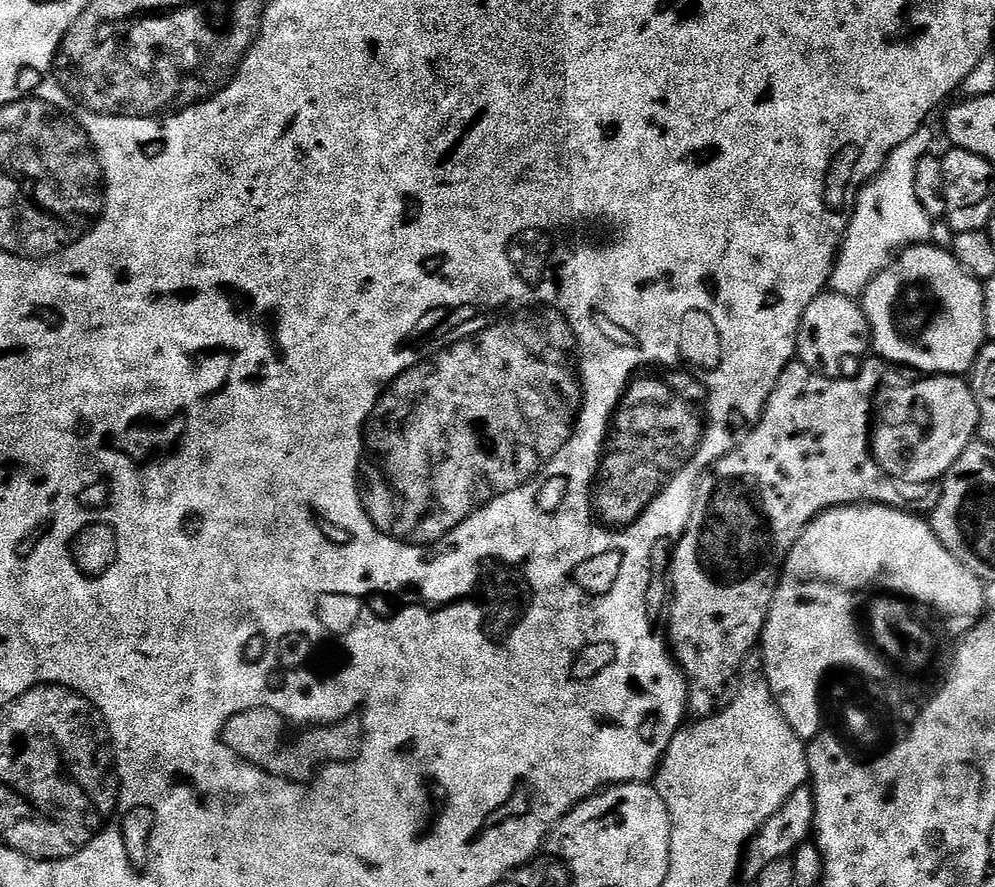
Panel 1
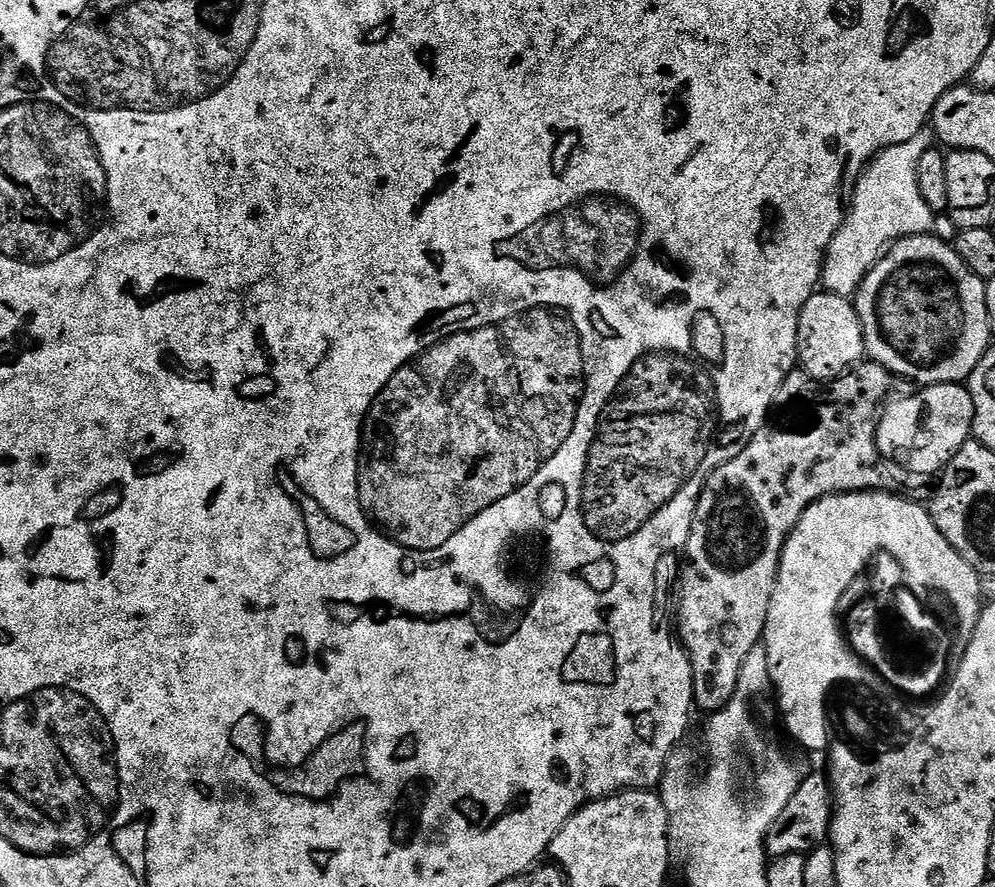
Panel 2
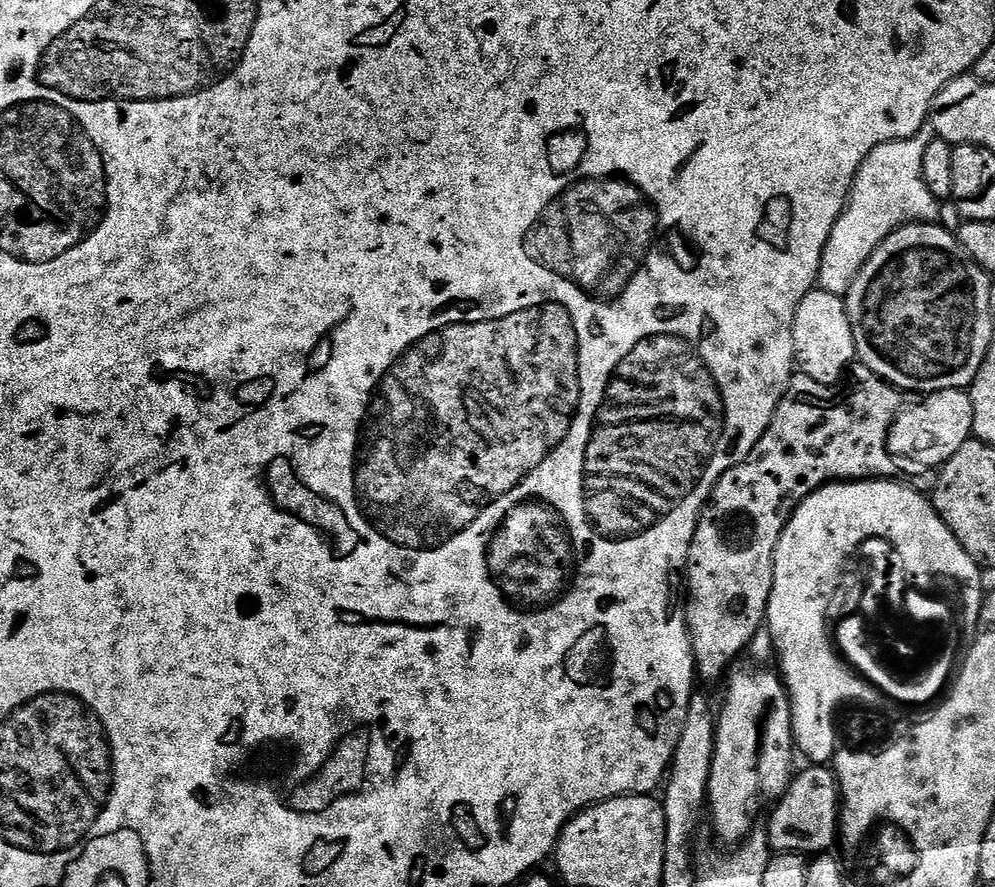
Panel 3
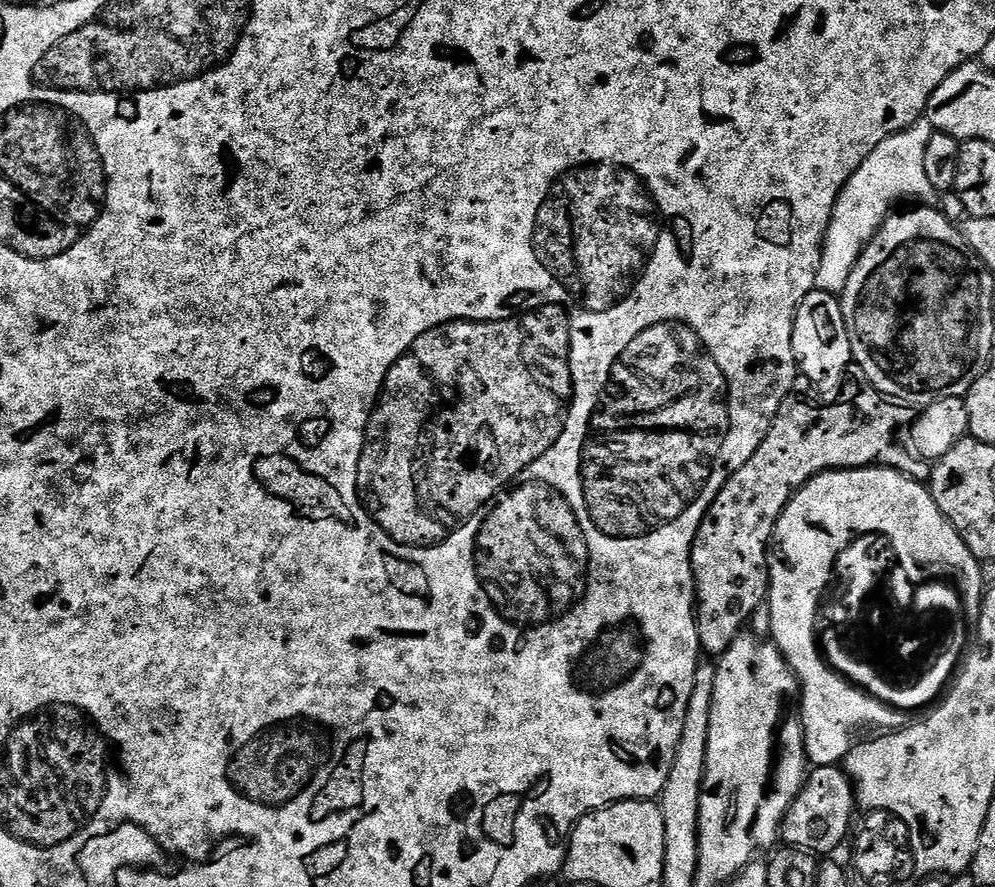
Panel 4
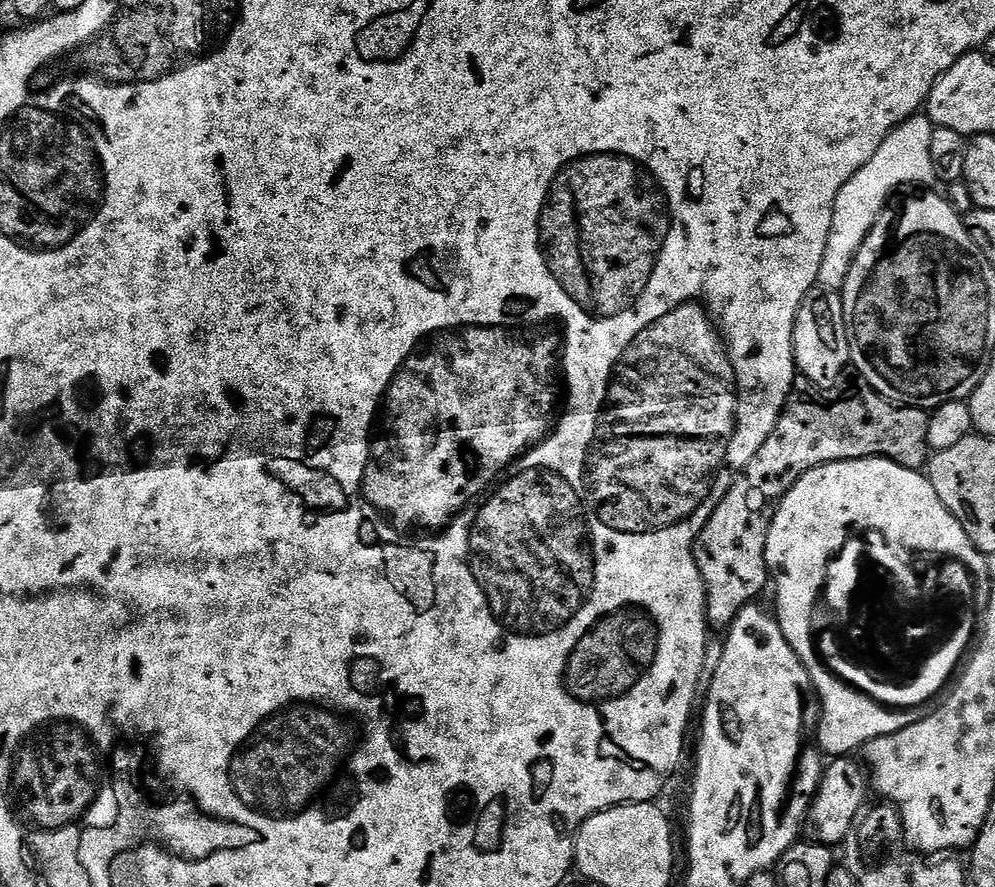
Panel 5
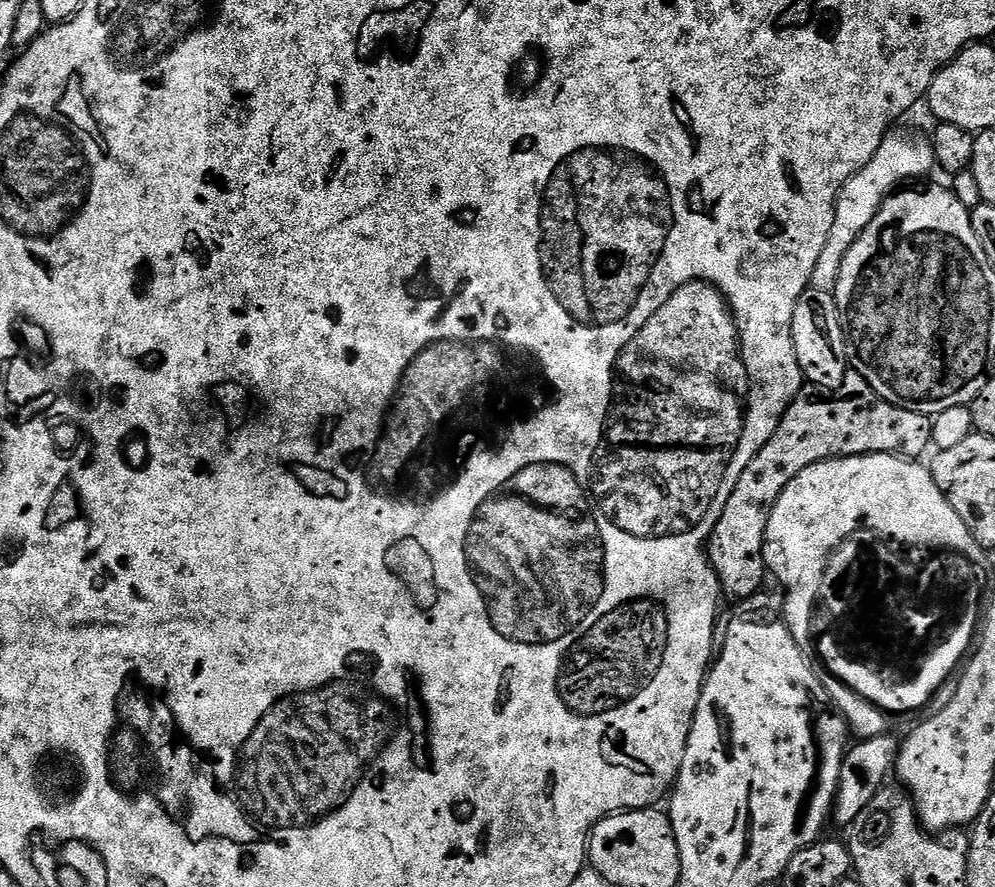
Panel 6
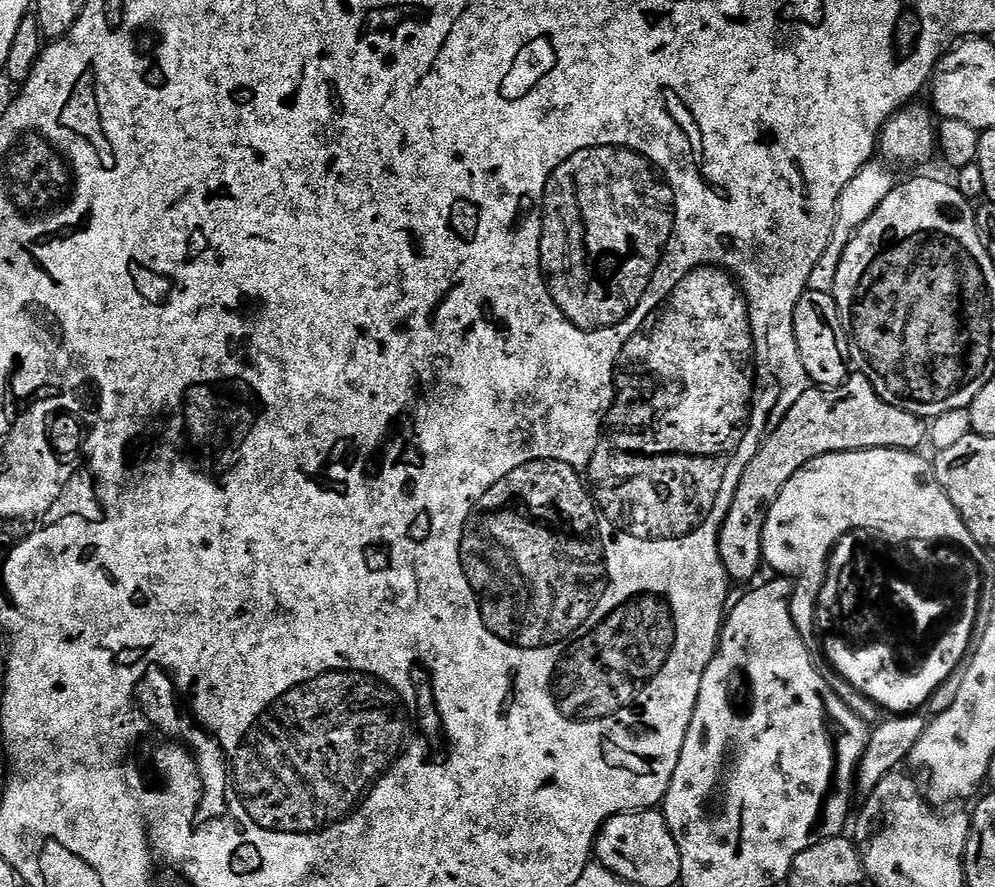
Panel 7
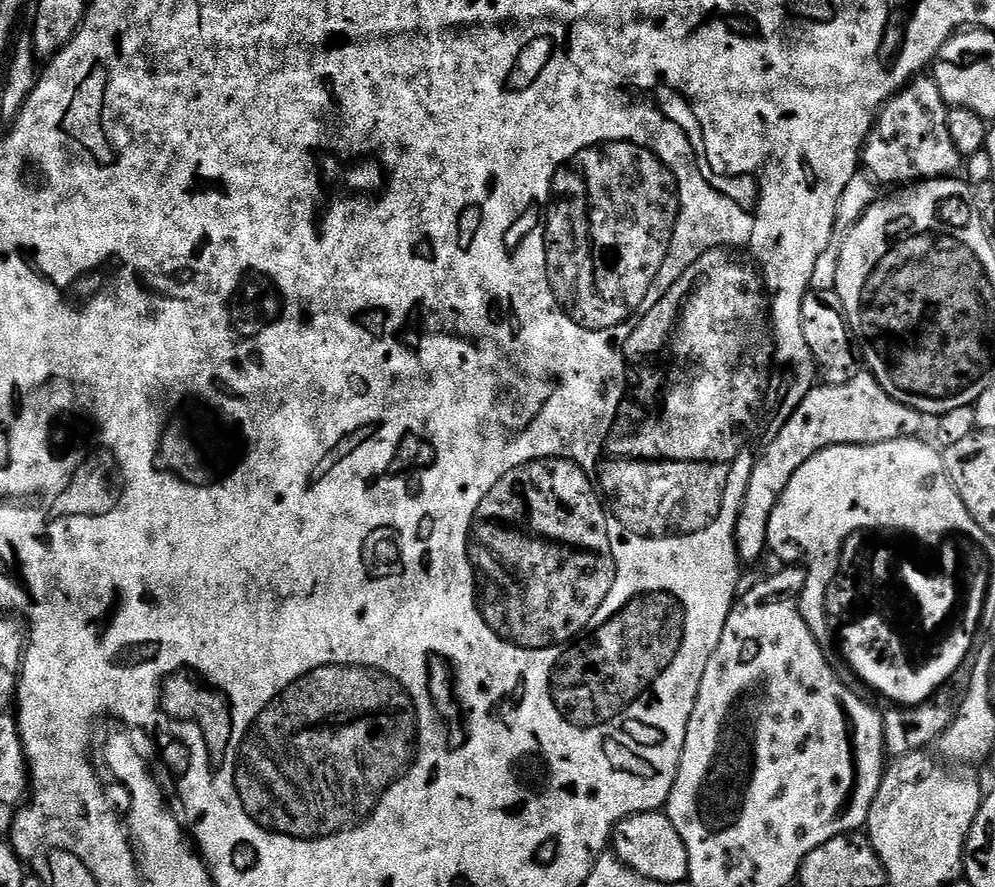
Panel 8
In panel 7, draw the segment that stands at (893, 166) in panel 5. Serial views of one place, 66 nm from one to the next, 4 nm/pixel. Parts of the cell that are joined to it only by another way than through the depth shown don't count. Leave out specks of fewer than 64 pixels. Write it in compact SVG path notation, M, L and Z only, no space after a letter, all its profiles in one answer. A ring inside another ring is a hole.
M869 162L869 164L859 172L848 183L846 190L842 190L842 194L838 198L838 206L836 207L836 225L832 231L830 242L826 246L826 250L822 254L822 258L818 258L818 262L814 266L814 270L808 279L808 288L813 292L831 292L838 278L838 266L842 262L842 254L846 250L846 246L852 240L852 236L857 232L870 218L870 214L874 214L874 210L878 210L878 206L882 206L882 202L886 198L886 194L890 194L890 190L895 188L898 180L892 177L893 169L887 163Z

